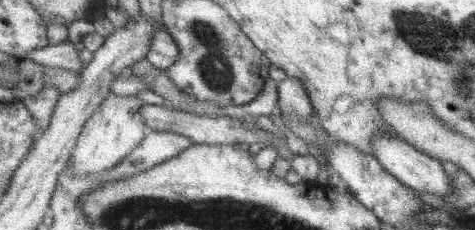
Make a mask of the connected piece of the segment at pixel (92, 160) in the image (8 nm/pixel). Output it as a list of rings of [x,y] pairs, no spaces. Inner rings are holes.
[[[112,94],[106,98],[106,101],[102,102],[100,108],[96,110],[94,117],[90,118],[86,124],[78,140],[77,149],[74,150],[71,158],[74,172],[86,176],[86,174],[98,174],[98,172],[112,170],[138,146],[141,146],[148,132],[144,115],[141,114],[142,106],[145,106],[145,103],[138,96],[122,97]]]

